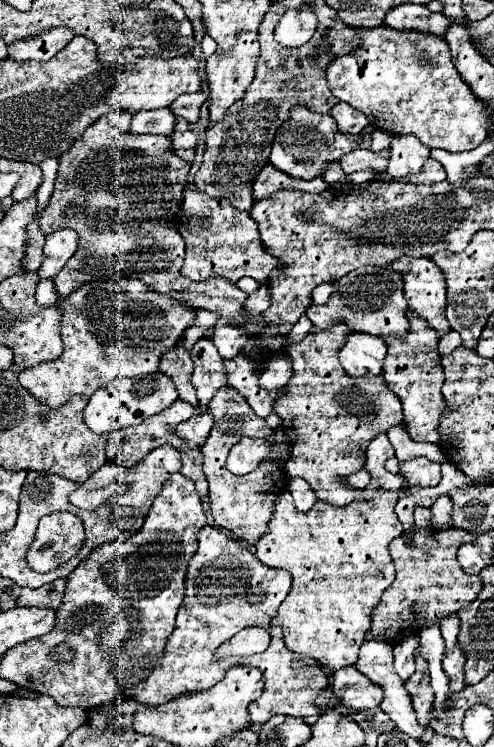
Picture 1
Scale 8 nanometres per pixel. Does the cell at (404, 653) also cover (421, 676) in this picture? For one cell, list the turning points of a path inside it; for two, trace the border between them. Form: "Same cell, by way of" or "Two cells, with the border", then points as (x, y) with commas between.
Two cells, with the border (404, 680), (409, 679), (409, 677), (416, 671), (414, 652), (419, 648)

